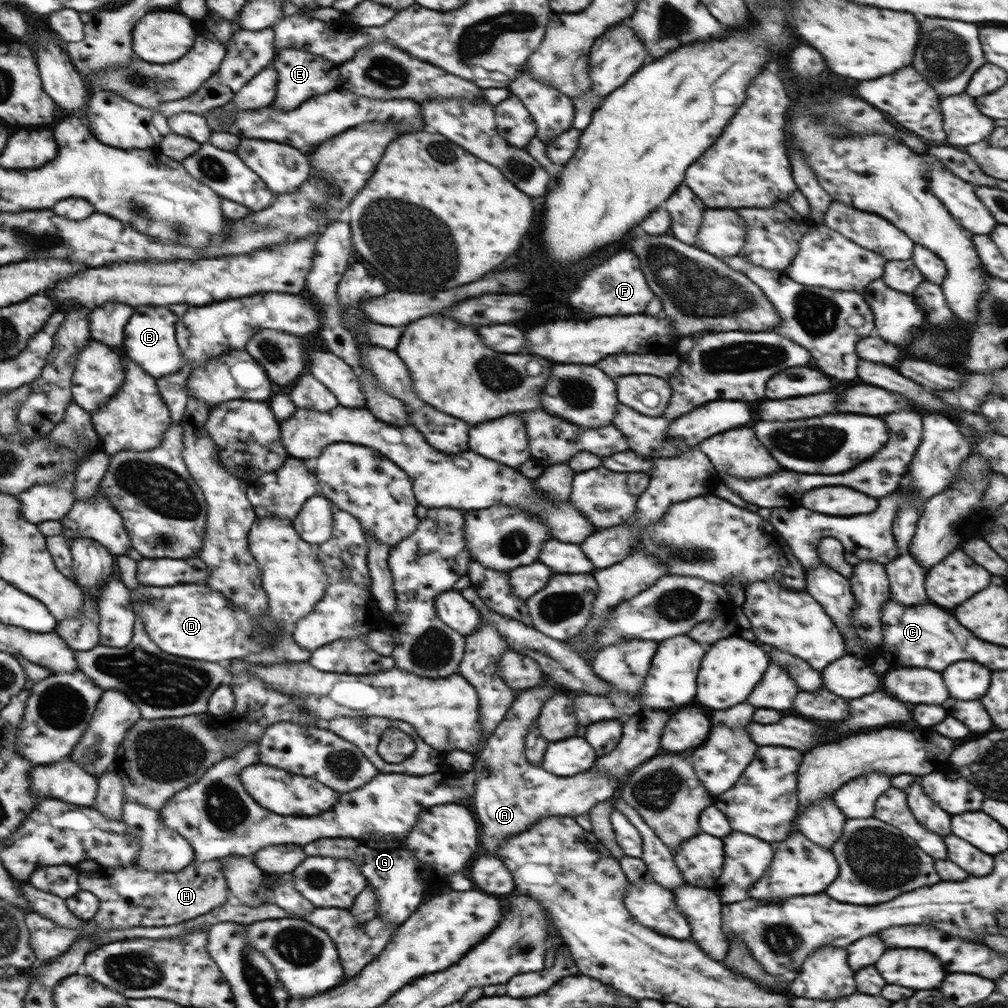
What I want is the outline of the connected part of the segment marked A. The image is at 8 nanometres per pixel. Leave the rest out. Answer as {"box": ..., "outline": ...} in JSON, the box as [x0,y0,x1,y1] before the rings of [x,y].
{"box":[470,675,622,857],"outline":[[[547,675],[540,686],[520,691],[506,716],[476,754],[477,759],[472,764],[476,788],[470,806],[480,828],[479,853],[485,856],[498,857],[508,838],[528,831],[534,822],[542,818],[575,817],[590,812],[598,803],[615,799],[622,781],[614,776],[589,769],[568,778],[558,778],[541,766],[528,762],[525,753],[528,729],[537,722],[544,703],[558,691],[563,691],[561,685]]]}

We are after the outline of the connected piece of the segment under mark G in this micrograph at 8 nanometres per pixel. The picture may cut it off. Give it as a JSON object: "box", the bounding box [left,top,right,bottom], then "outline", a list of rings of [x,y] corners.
{"box":[303,838,426,926],"outline":[[[326,838],[310,842],[303,850],[308,857],[331,857],[357,863],[360,873],[374,887],[379,899],[378,917],[382,917],[384,921],[400,926],[423,903],[422,896],[426,885],[422,882],[420,873],[424,865],[421,865],[414,853],[407,848],[404,840],[386,842],[370,839],[366,842],[354,838]]]}

